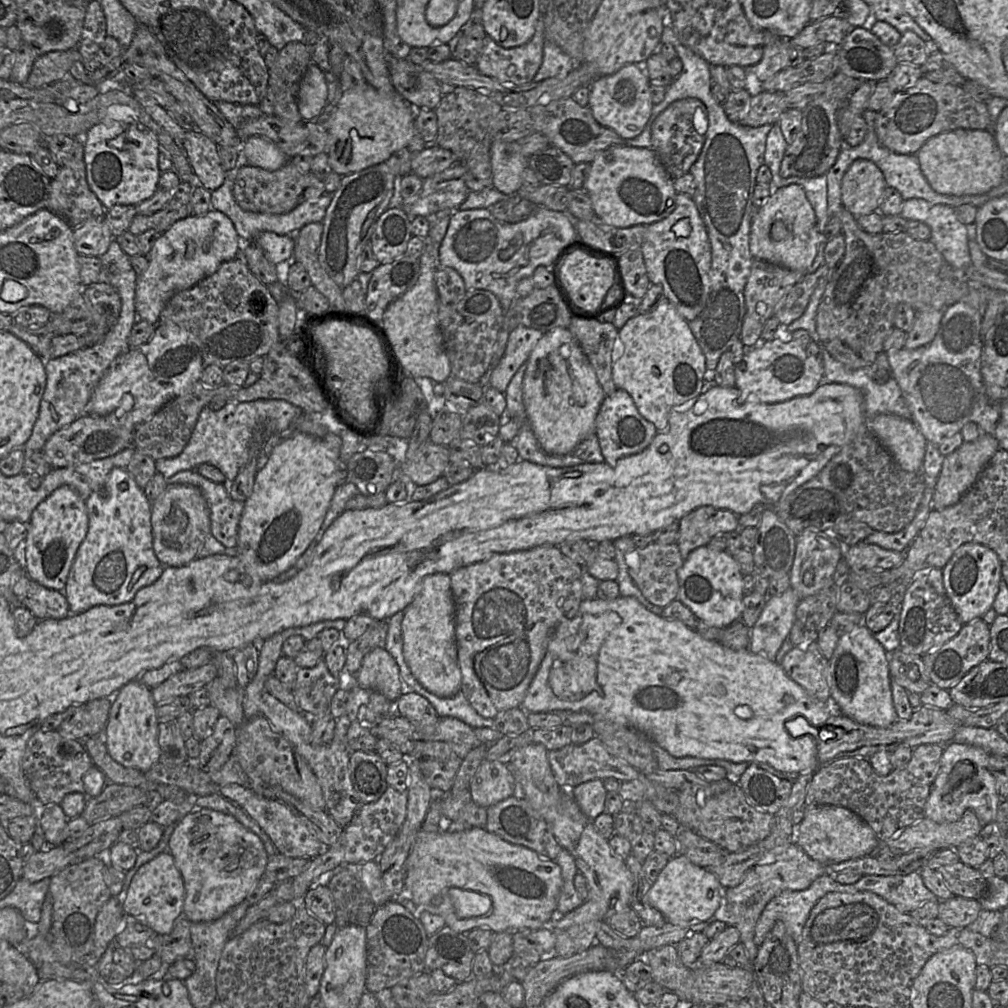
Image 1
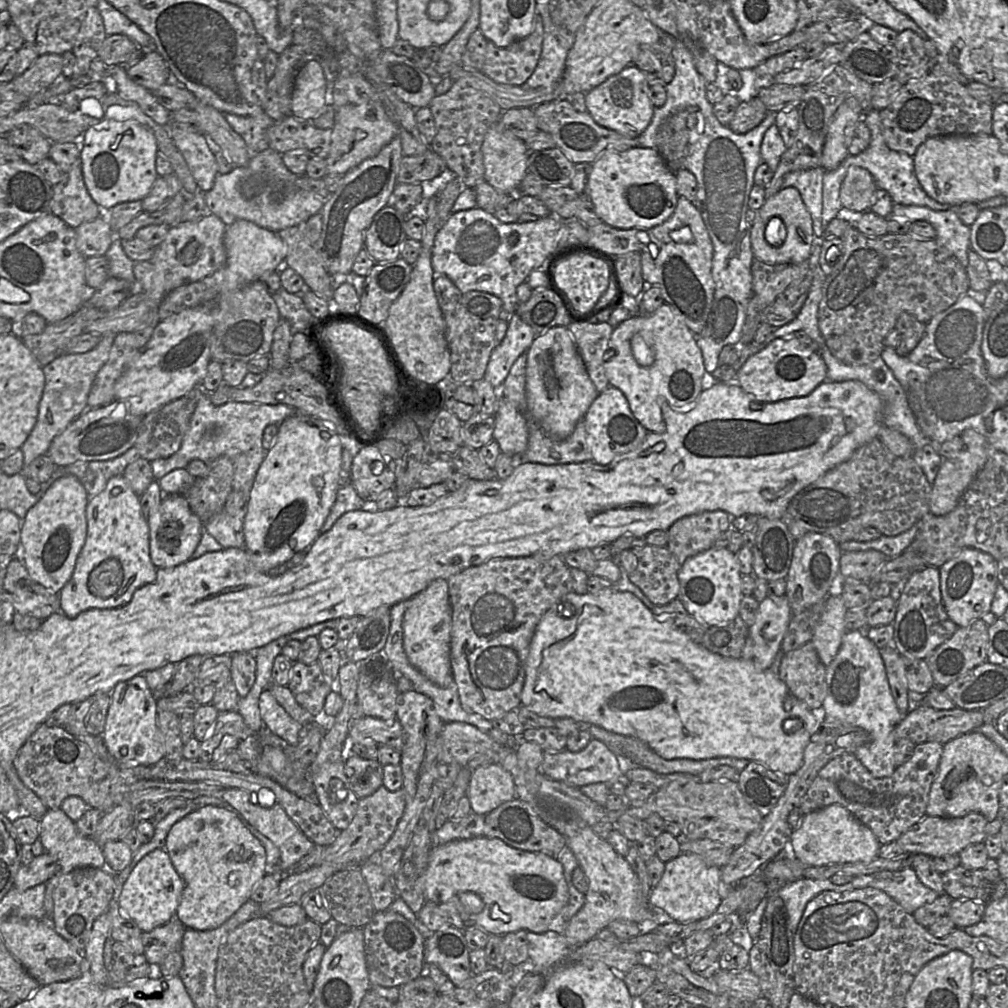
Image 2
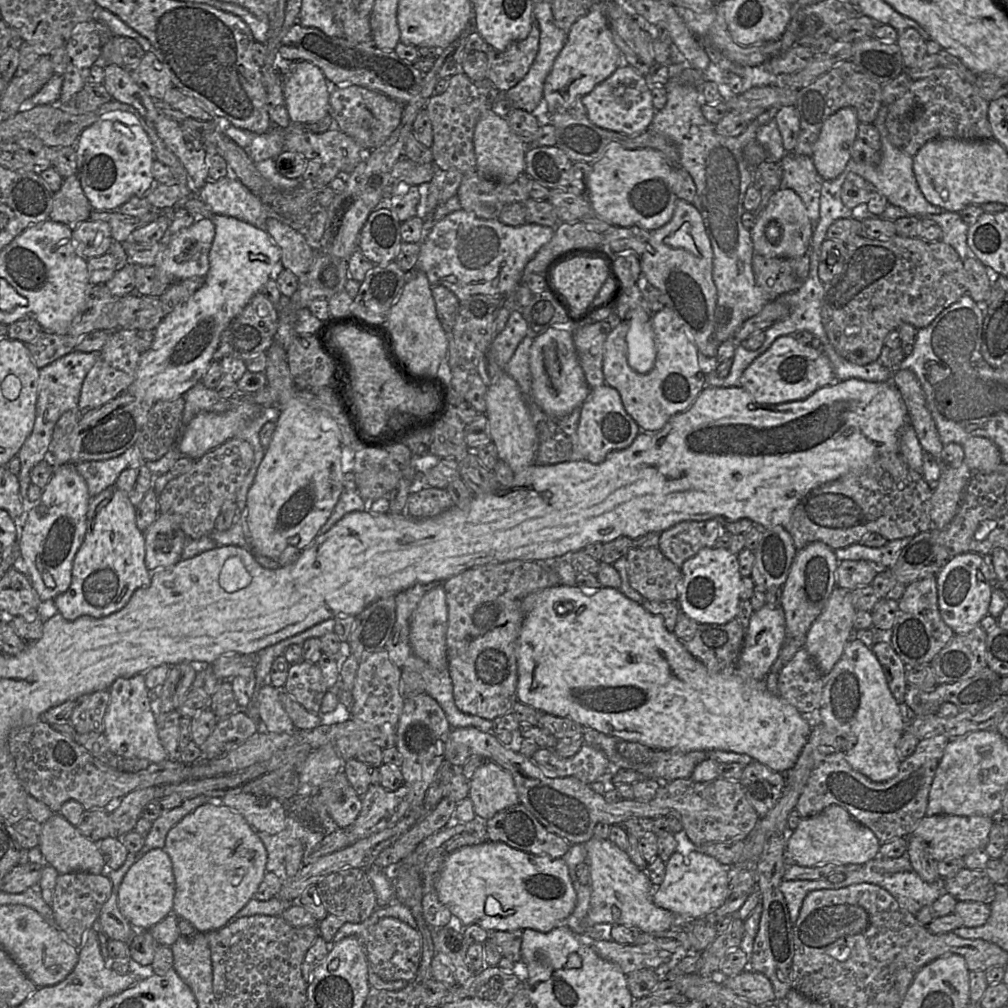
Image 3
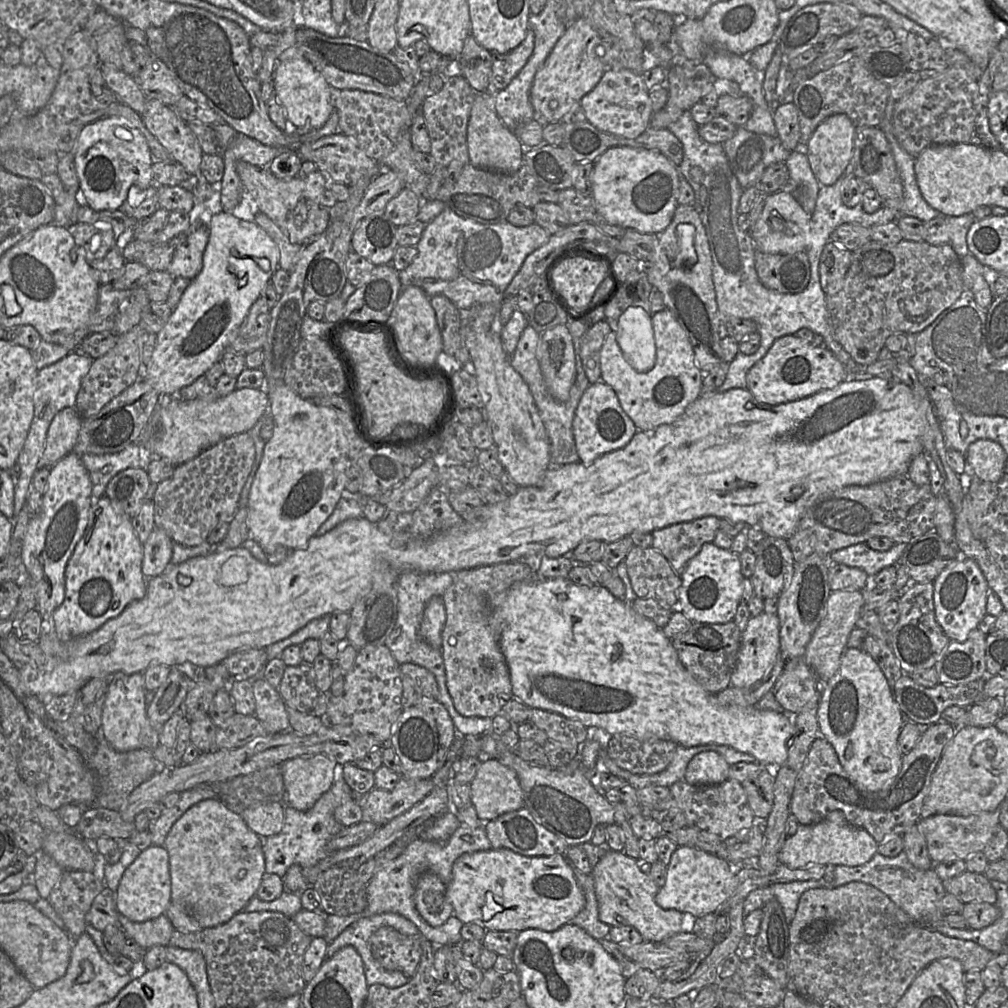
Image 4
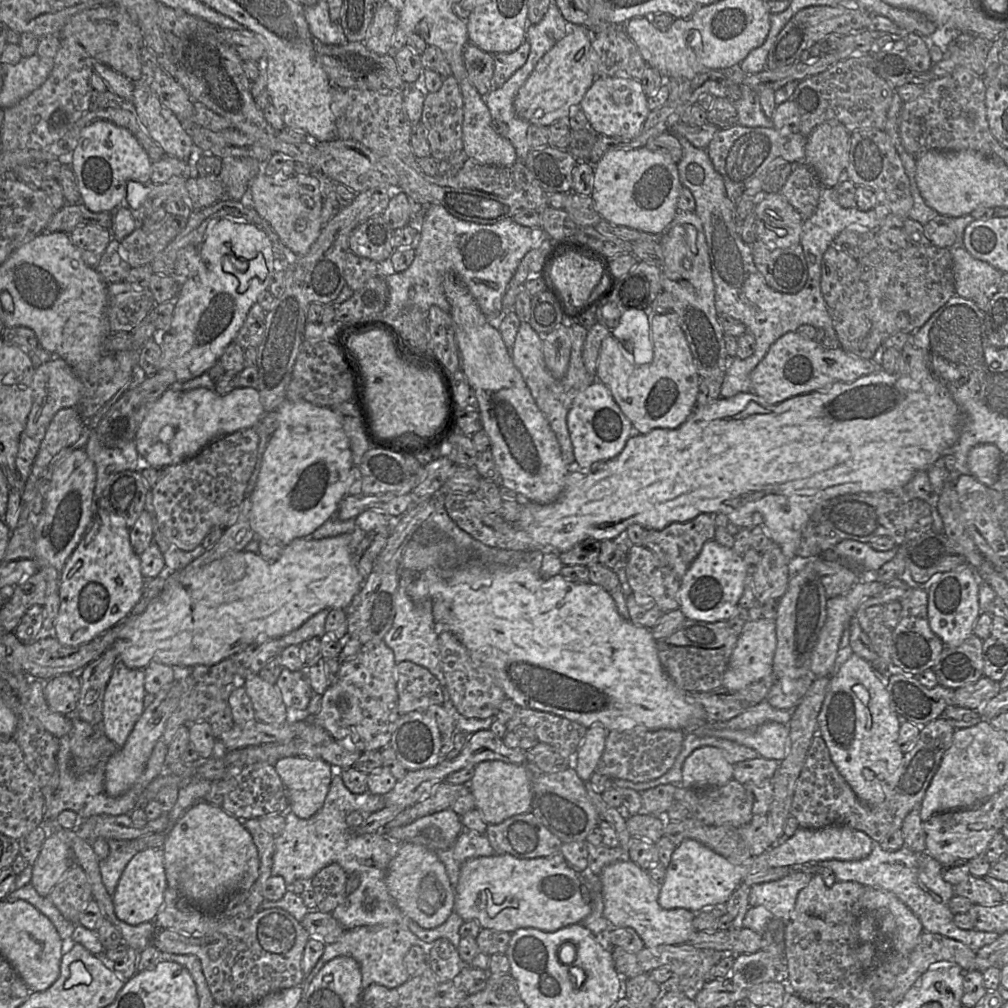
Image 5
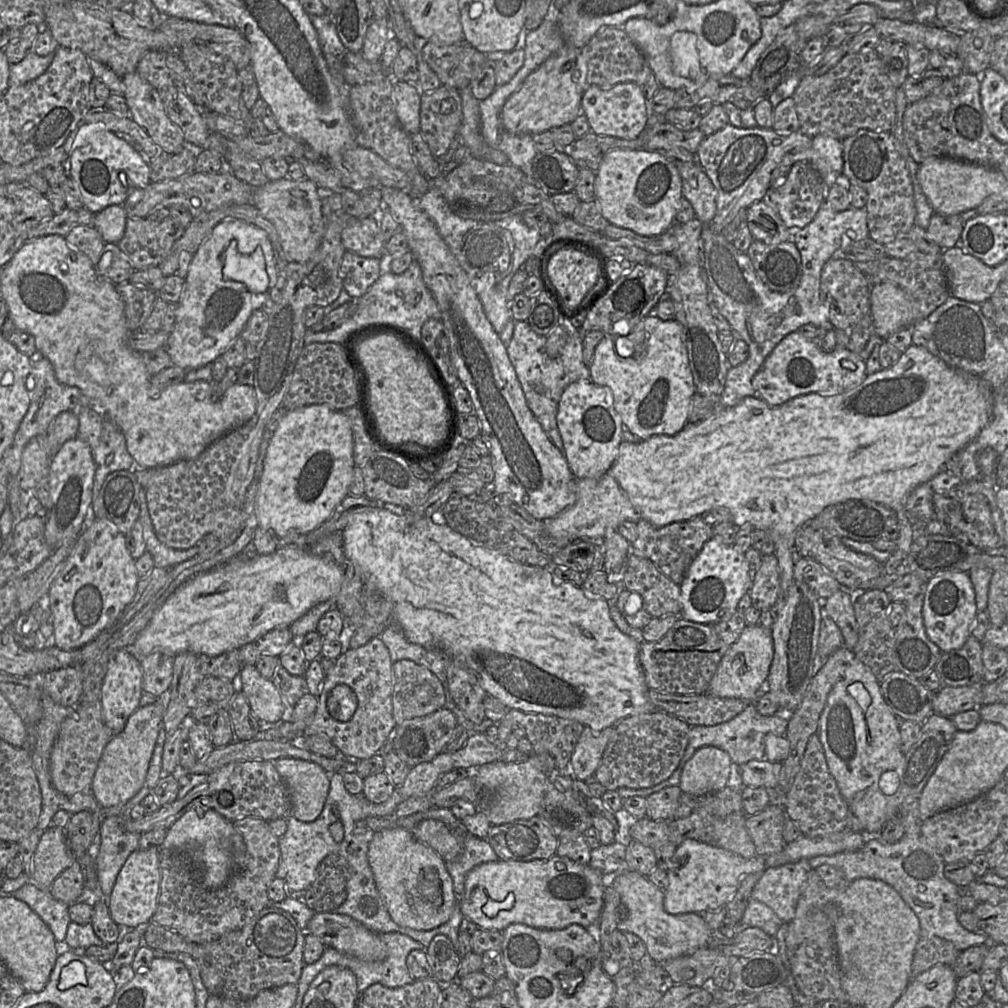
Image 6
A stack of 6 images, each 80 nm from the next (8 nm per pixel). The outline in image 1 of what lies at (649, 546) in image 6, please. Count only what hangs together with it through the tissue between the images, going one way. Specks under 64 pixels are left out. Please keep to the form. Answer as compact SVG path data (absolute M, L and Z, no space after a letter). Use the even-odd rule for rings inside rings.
M701 506L679 520L676 544L683 561L696 548L706 546L717 534L739 531L738 517L729 510Z

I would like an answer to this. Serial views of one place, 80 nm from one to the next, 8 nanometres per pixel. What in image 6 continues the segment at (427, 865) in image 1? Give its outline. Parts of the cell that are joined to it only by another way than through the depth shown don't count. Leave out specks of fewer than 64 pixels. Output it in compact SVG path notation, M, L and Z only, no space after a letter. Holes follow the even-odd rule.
M553 855L548 859L530 861L501 860L475 866L466 876L460 909L464 917L486 931L503 931L511 924L525 924L536 929L564 929L571 924L584 928L599 921L603 906L602 875L590 865L574 862L568 857Z

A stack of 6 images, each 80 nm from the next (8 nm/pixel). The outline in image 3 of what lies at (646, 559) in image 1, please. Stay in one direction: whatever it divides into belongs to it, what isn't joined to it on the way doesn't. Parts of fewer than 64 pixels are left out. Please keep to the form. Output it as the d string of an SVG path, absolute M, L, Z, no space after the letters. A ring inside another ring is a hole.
M633 547L626 554L630 586L648 601L677 601L680 569L658 547Z

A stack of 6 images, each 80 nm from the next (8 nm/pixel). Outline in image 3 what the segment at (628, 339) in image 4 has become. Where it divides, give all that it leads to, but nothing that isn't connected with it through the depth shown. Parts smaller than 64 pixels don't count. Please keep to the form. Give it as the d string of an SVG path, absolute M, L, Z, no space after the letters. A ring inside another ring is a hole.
M637 307L630 310L624 320L629 322L626 335L628 364L638 373L647 373L652 369L656 357L651 316Z

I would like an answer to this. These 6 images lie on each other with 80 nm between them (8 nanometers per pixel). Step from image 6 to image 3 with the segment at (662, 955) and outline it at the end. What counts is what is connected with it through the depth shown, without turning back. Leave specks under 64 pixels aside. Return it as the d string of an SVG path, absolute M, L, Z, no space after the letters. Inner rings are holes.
M594 836L585 842L584 846L591 875L591 898L585 926L600 923L636 926L646 933L672 928L676 916L654 904L652 897L655 886L651 883L647 871L640 870L626 851L619 849L608 839Z

